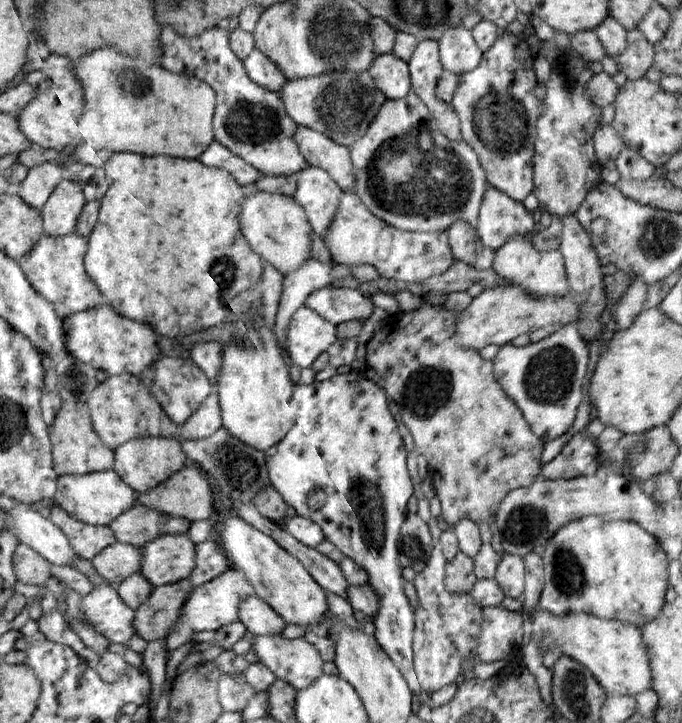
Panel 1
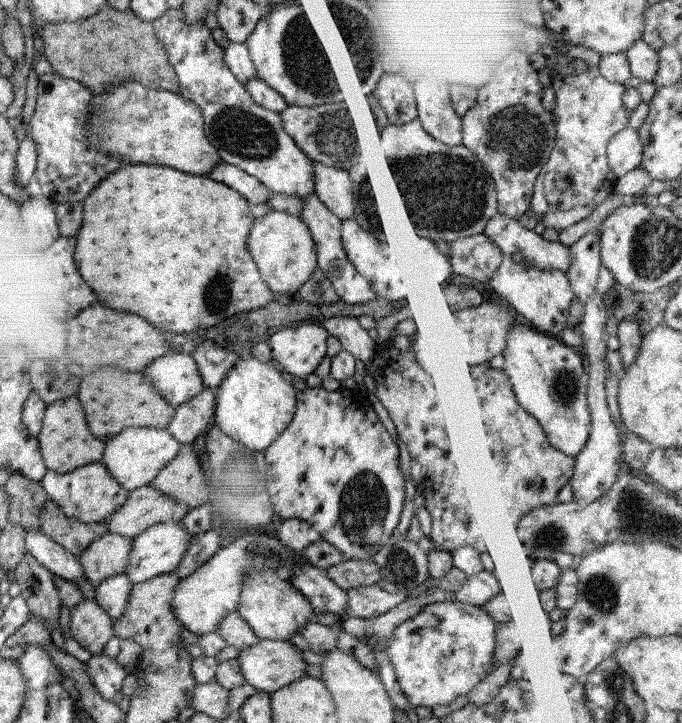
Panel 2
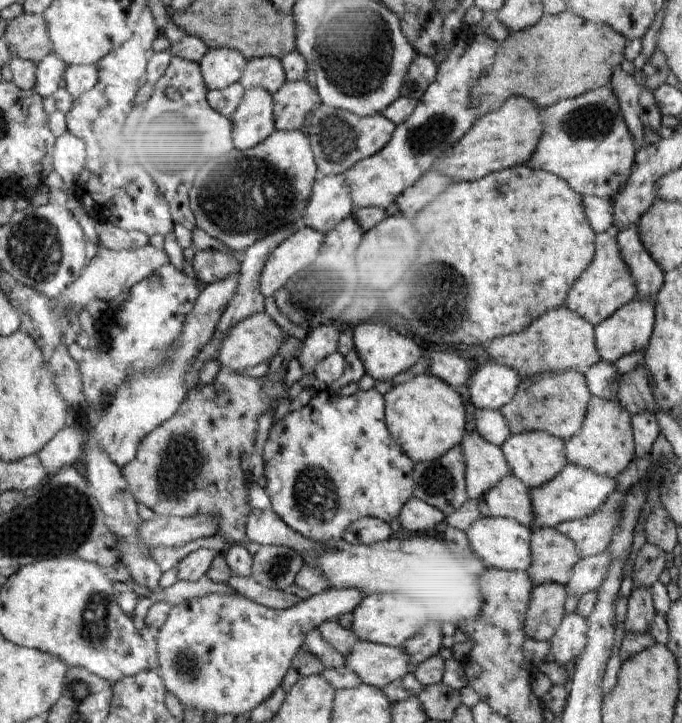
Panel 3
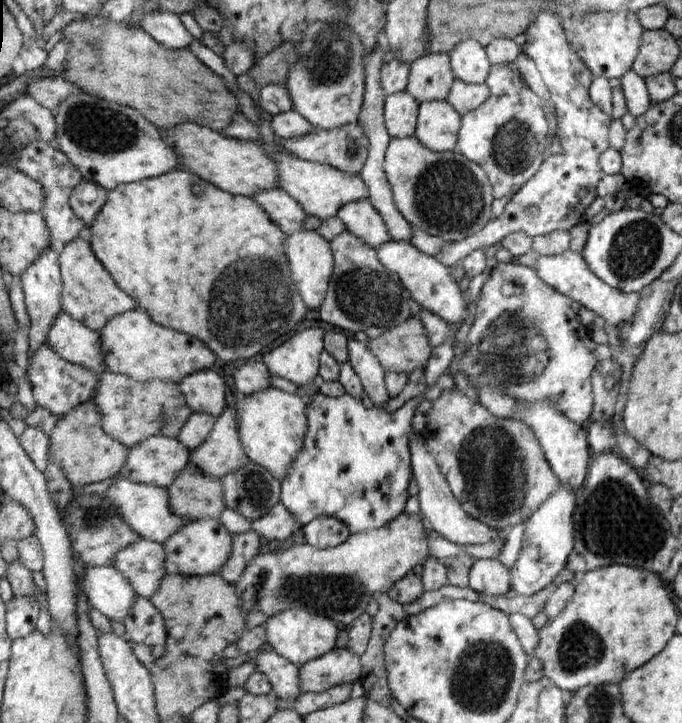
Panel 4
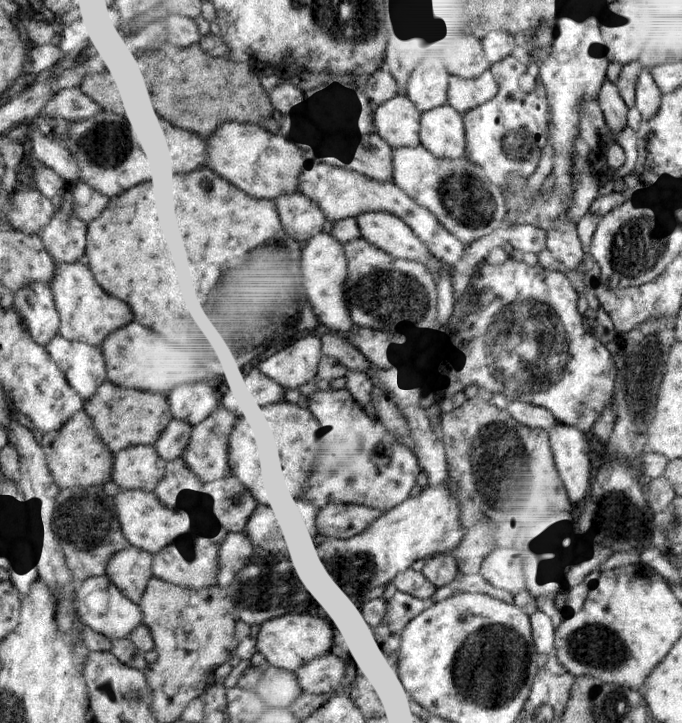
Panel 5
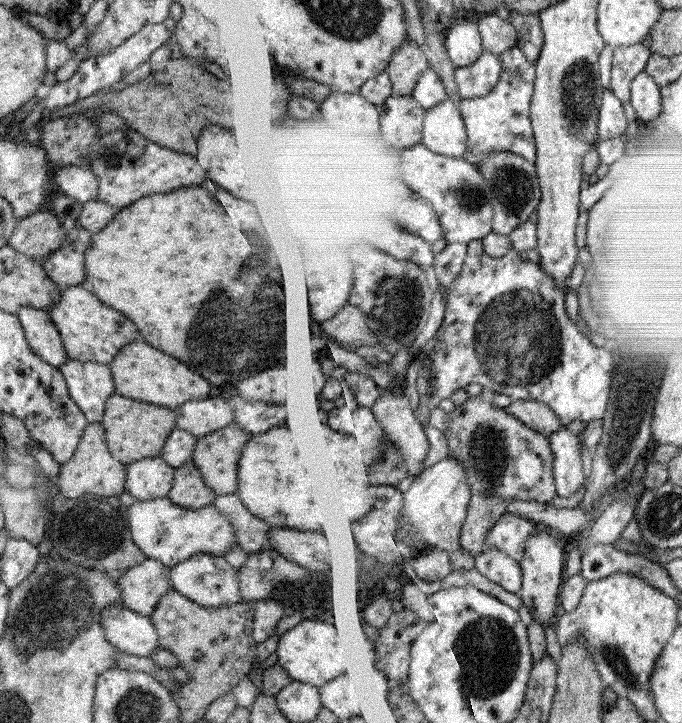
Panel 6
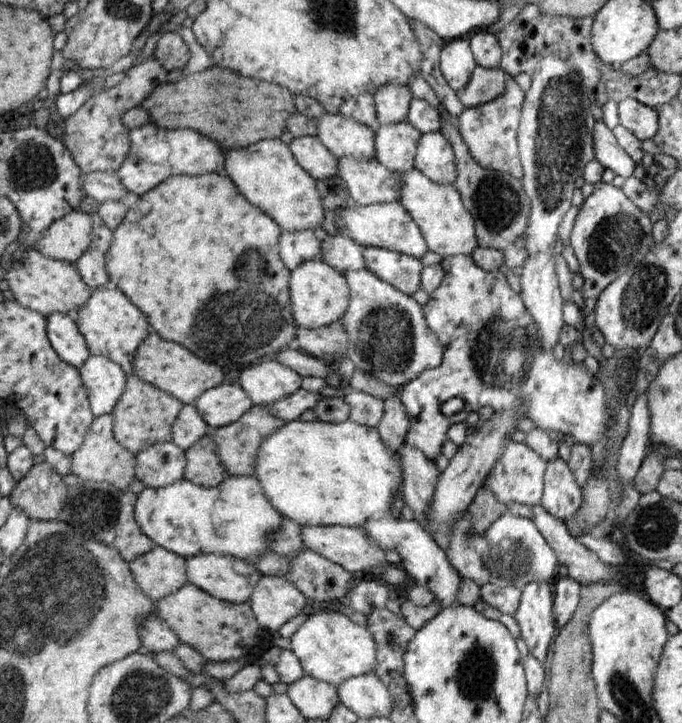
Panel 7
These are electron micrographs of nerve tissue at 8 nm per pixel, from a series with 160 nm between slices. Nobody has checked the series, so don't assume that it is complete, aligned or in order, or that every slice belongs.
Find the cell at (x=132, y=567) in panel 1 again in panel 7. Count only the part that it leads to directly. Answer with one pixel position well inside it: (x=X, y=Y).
(x=160, y=573)

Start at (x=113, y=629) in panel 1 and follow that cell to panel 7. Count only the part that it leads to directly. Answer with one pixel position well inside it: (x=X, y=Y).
(x=132, y=697)

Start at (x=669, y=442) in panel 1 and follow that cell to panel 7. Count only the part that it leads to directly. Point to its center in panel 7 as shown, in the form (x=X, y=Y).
(x=677, y=486)

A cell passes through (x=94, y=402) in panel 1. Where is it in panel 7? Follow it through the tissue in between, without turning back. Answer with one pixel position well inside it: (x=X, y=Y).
(x=145, y=415)

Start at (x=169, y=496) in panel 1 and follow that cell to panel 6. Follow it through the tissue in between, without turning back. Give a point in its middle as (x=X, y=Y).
(x=217, y=456)

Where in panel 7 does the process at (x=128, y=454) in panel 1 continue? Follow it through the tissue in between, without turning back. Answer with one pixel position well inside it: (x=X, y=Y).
(x=160, y=465)

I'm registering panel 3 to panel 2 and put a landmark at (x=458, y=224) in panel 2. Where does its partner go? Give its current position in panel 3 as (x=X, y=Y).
(x=236, y=228)

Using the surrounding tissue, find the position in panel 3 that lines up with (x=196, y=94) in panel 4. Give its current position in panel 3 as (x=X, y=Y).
(x=487, y=88)

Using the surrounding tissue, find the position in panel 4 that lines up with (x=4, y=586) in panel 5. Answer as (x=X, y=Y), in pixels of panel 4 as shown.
(x=15, y=582)

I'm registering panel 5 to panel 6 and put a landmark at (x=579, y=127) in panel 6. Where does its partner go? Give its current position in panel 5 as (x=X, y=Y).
(x=580, y=137)

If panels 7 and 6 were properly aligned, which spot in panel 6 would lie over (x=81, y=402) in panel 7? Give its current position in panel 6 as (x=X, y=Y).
(x=74, y=416)

